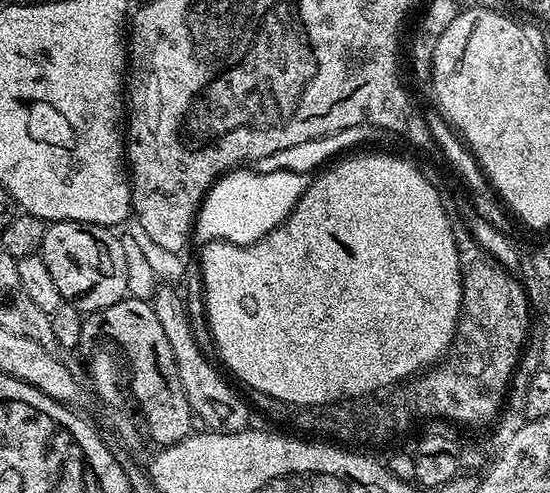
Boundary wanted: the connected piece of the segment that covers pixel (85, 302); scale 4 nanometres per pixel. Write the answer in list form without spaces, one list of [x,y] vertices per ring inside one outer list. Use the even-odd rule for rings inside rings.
[[[52,221],[45,231],[41,255],[64,302],[77,307],[84,315],[98,315],[105,307],[113,307],[113,303],[128,296],[125,251],[122,250],[118,236],[106,225],[90,225],[84,221]]]

